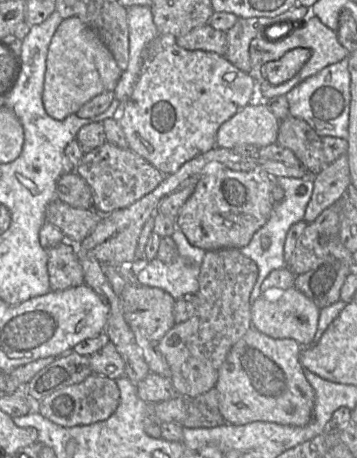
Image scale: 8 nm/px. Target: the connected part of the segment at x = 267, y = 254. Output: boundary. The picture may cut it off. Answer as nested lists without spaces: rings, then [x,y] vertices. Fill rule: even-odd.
[[[271,176],[272,184],[279,184],[285,191],[282,201],[275,203],[269,220],[254,234],[250,243],[241,248],[240,252],[255,262],[258,268],[257,280],[254,284],[250,295],[250,303],[252,304],[261,295],[261,285],[267,275],[275,269],[286,266],[284,257],[284,243],[286,234],[290,227],[304,220],[306,207],[311,199],[313,192],[313,176],[311,179],[300,179],[283,176]]]

